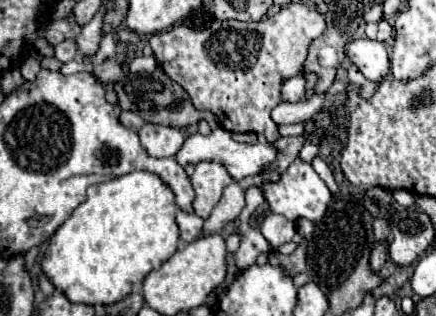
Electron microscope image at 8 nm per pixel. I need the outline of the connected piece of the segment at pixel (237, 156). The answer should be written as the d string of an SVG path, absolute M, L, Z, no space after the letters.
M217 127L215 131L211 131L211 135L201 135L201 133L195 133L195 135L189 135L185 137L185 143L183 147L179 149L179 153L175 153L175 161L179 161L179 165L197 165L199 161L217 161L221 165L225 165L225 169L229 171L229 175L233 179L241 179L241 177L247 177L247 175L257 175L267 163L271 163L277 155L277 149L267 143L267 139L261 135L259 141L255 145L247 145L247 143L237 143L233 141L231 133L223 127Z

